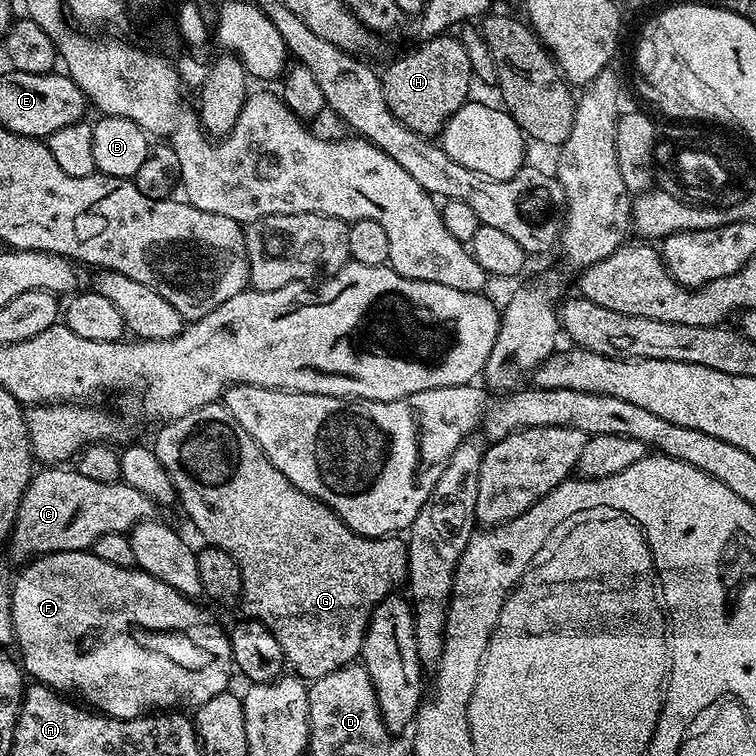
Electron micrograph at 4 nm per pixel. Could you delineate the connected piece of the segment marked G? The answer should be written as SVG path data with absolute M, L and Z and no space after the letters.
M223 403L202 406L161 428L154 451L172 478L179 505L200 531L201 541L226 551L241 570L238 600L244 603L243 615L272 631L282 646L287 667L305 682L353 663L360 655L374 610L408 579L407 543L396 534L363 536L350 530L330 506L291 484Z

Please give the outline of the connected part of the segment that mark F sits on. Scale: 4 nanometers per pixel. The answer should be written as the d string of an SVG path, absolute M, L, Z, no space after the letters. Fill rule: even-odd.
M90 550L83 552L49 552L46 556L37 556L31 562L25 563L20 572L20 577L15 577L10 588L12 598L12 630L15 643L20 643L20 652L24 655L22 668L35 683L45 684L61 694L77 692L85 696L97 712L106 716L129 720L135 716L155 713L157 710L195 710L202 702L210 702L214 694L222 694L229 691L228 684L234 677L234 665L232 663L232 647L228 641L229 633L223 628L206 609L191 596L183 596L174 586L166 586L158 578L141 572L139 568L123 568L112 566L110 562L102 562Z

